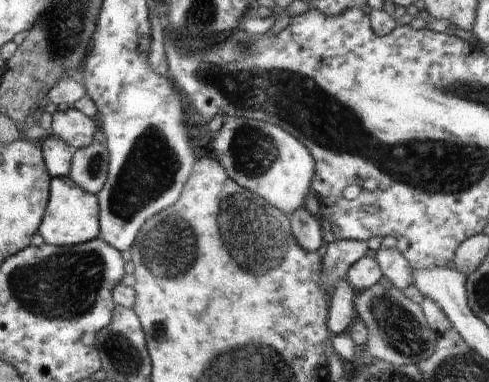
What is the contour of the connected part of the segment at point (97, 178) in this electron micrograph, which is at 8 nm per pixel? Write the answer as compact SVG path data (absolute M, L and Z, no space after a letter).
M97 141L77 148L69 176L81 189L97 194L107 179L109 160L108 149Z

